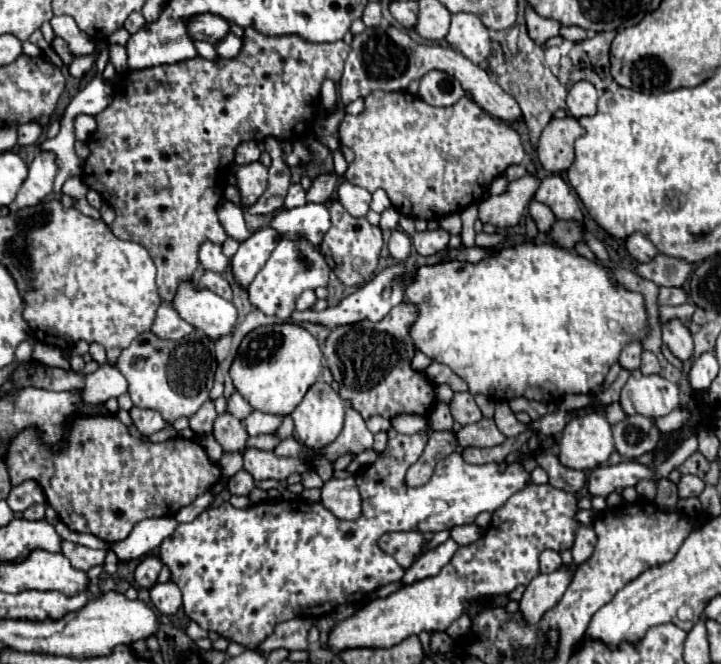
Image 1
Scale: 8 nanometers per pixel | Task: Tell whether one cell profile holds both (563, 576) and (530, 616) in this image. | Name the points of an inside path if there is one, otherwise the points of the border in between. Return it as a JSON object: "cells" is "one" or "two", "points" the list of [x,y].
{"cells":"one","points":[[534,613]]}

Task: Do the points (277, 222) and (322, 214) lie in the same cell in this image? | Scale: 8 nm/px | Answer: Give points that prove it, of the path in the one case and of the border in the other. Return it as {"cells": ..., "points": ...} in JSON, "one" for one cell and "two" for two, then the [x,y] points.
{"cells":"one","points":[[319,211]]}

